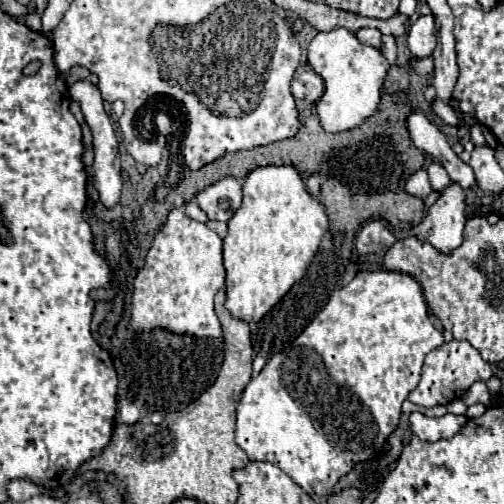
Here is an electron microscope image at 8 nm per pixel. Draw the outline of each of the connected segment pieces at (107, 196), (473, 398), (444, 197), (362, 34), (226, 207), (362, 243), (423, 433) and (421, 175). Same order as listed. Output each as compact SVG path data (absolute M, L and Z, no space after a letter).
M76 82L70 86L70 96L80 102L82 114L86 124L92 132L92 146L94 146L94 164L86 168L88 182L98 190L100 202L106 208L114 208L120 202L120 190L122 190L122 176L120 176L120 152L118 152L118 140L114 134L114 128L110 124L108 114L104 112L104 102L100 96L100 90L88 82Z
M474 382L474 384L468 388L468 392L462 396L462 400L464 400L466 406L472 406L472 404L484 404L484 406L490 406L492 394L490 394L486 382Z
M450 184L442 190L436 204L430 206L426 218L414 228L414 236L430 242L442 254L452 252L462 244L464 208L464 190L458 184Z
M362 28L358 30L358 40L362 40L362 44L370 44L374 48L380 48L380 32L376 28Z
M224 178L216 184L204 188L196 196L198 206L206 212L210 220L222 220L228 222L234 212L240 208L242 202L242 188L236 178Z
M370 220L370 222L362 224L362 228L358 232L356 250L360 256L374 254L380 250L388 250L396 242L398 242L398 238L392 234L392 230L388 230L388 224L384 220Z
M420 412L412 414L412 432L426 442L436 442L442 438L450 438L454 436L466 422L466 416L454 416L454 414L446 414L442 418L426 418Z
M418 170L408 182L406 182L406 192L412 194L412 196L420 196L420 198L426 198L430 192L432 192L432 186L430 186L430 180L428 180L428 174L426 170Z

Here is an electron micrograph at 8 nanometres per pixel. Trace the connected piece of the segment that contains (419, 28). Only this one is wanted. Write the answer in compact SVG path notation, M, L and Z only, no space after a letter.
M420 16L408 32L408 48L412 56L426 58L436 48L436 36L434 36L434 16Z

